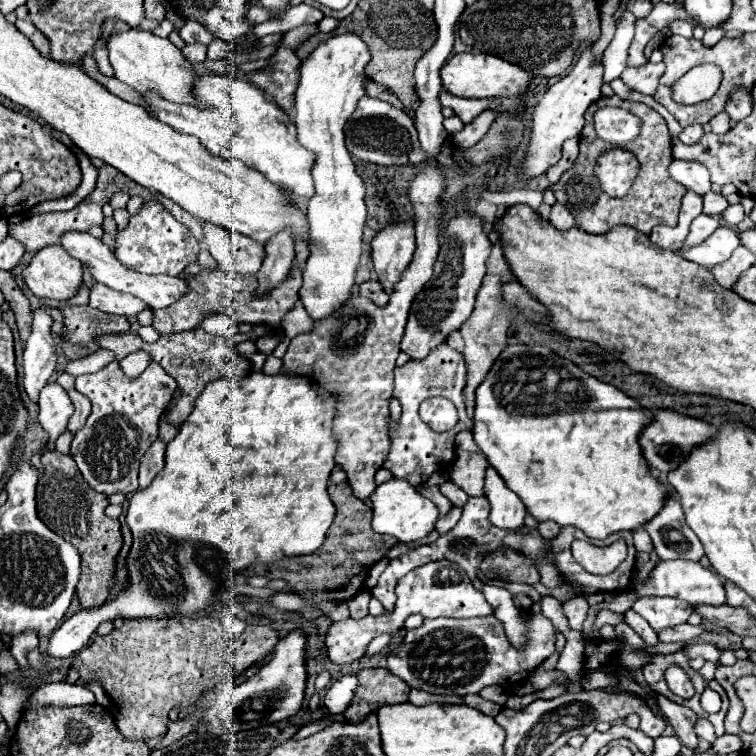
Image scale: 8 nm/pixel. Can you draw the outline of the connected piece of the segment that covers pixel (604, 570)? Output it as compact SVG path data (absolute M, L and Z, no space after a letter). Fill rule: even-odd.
M574 540L572 554L574 554L574 560L580 566L584 566L590 574L610 574L620 566L620 562L624 562L626 544L620 540L610 546L596 546L590 542Z

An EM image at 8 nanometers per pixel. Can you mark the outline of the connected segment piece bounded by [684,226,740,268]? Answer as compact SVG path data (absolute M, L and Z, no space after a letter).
M720 226L708 240L704 240L704 244L698 244L696 248L690 248L688 252L684 252L684 258L704 268L712 268L728 260L728 256L732 256L732 252L738 246L740 246L738 234L728 226Z

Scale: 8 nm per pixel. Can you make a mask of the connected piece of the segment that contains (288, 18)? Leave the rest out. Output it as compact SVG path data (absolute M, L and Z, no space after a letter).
M298 4L298 6L288 8L282 18L258 24L254 28L254 36L262 38L266 34L278 34L278 32L286 34L292 28L298 28L298 26L304 26L304 24L318 24L320 20L322 20L322 12L318 8L308 6L308 4Z

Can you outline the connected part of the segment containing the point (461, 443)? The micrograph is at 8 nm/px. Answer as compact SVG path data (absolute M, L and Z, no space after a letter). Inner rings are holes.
M468 430L460 432L460 436L456 436L456 446L460 450L466 450L466 452L480 452L480 448L476 448L476 442L472 438L472 432L468 432Z

